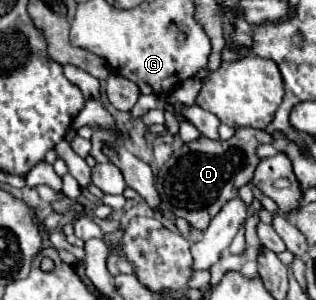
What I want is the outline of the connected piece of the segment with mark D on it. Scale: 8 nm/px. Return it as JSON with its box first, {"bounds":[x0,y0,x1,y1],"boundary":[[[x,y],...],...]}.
{"bounds":[156,128,272,230],"boundary":[[[238,128],[228,142],[200,136],[198,140],[184,144],[170,156],[170,160],[160,168],[156,176],[156,188],[160,192],[162,204],[174,216],[188,220],[192,228],[206,230],[220,208],[228,200],[236,198],[238,188],[246,186],[252,180],[254,170],[260,164],[256,148],[268,142],[272,142],[272,136],[264,130]]]}

